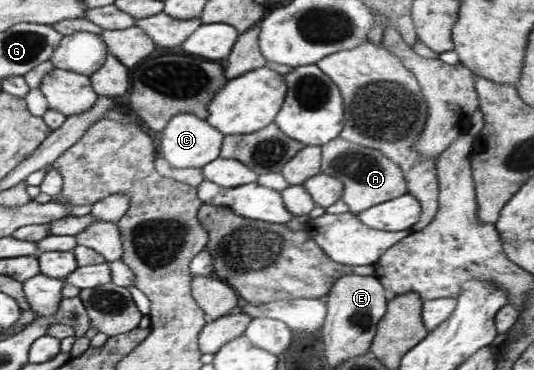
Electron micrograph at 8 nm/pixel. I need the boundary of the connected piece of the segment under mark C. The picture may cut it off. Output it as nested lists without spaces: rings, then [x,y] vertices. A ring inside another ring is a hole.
[[[178,113],[167,122],[161,131],[163,137],[157,148],[158,155],[164,157],[173,167],[179,169],[202,168],[220,156],[224,135],[218,132],[207,120],[193,114]]]

